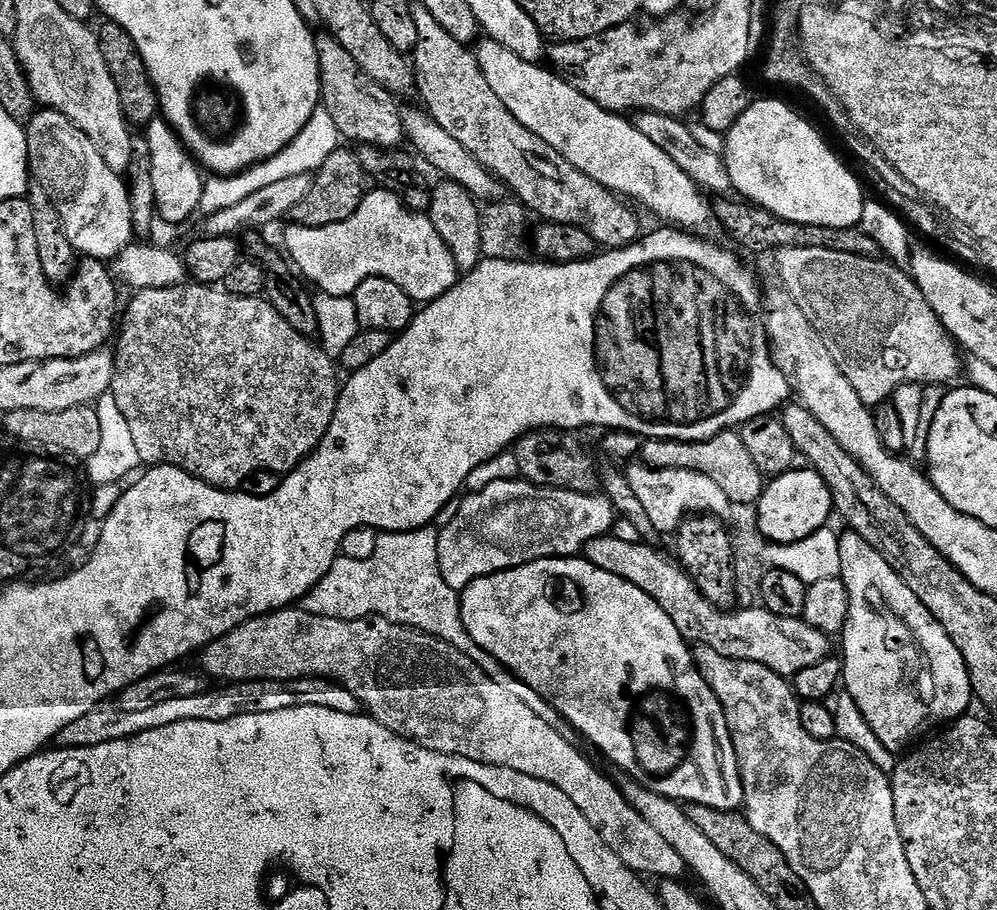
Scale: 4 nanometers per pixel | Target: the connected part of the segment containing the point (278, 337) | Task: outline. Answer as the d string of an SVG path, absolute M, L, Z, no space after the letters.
M185 282L175 288L142 289L132 297L134 298L129 302L128 309L125 312L123 309L122 323L119 325L118 335L114 340L116 365L110 392L130 428L134 445L137 446L140 459L145 465L169 464L180 468L183 472L189 472L191 476L197 476L202 482L215 488L236 490L255 472L275 472L277 474L293 472L323 442L324 435L330 430L330 422L334 418L336 407L340 401L342 380L341 377L336 377L337 361L329 356L319 343L313 342L298 330L294 330L267 299L260 296L231 296L223 287L197 282Z

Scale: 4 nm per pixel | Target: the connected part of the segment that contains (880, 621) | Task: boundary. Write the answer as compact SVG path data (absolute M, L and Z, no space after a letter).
M851 530L839 533L840 575L838 579L844 583L848 591L848 617L844 623L842 639L844 639L844 656L842 655L842 684L846 692L853 696L871 730L878 736L881 749L896 752L899 748L907 749L912 739L927 724L952 722L965 715L972 704L974 689L968 673L966 662L950 642L950 634L942 630L940 623L918 602L914 590L906 586L906 582L886 562L886 558L862 534Z

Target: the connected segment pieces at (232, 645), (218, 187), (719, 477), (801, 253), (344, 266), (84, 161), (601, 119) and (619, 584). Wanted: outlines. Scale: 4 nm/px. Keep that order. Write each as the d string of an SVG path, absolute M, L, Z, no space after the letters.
M293 606L267 612L265 616L238 625L230 630L230 634L207 644L199 653L199 660L205 677L213 676L216 679L213 681L228 684L294 678L332 680L350 690L367 715L403 740L411 740L440 756L457 756L506 770L518 770L518 774L558 786L558 790L562 790L562 794L582 810L586 822L598 830L602 842L622 858L629 870L641 877L656 876L660 880L679 881L680 875L685 875L682 854L678 854L678 850L674 850L674 846L670 846L670 842L666 842L666 838L662 838L662 834L658 834L658 830L654 830L654 826L650 826L650 822L630 806L618 784L607 780L567 740L564 732L544 722L522 699L510 694L505 685L492 681L466 654L450 646L450 642L442 642L442 638L404 624L392 624L381 616L367 620L339 620L310 614L303 606Z
M317 110L306 122L304 129L284 147L277 156L254 164L246 172L237 172L235 176L209 175L204 182L199 211L205 217L212 216L218 210L227 210L230 206L242 202L242 198L250 198L250 194L258 194L258 190L266 190L266 186L274 186L274 182L282 182L285 178L294 178L298 174L316 174L320 167L330 158L330 154L338 151L342 137L338 126L334 126L334 118L323 110Z
M739 431L719 432L714 438L702 442L682 442L681 440L645 439L640 445L639 459L650 468L658 470L694 470L706 474L718 486L722 486L726 498L733 505L755 505L766 487L766 477L754 466L749 451L740 437Z
M779 249L776 254L782 261L779 262L780 280L783 291L788 293L789 298L796 303L798 308L802 310L802 314L806 314L806 318L814 326L814 330L818 330L818 334L822 338L822 342L826 342L826 350L830 350L830 358L834 358L834 362L838 363L838 370L842 370L846 375L846 380L850 382L850 386L854 386L854 390L858 390L858 398L862 398L862 402L869 406L877 406L885 402L891 401L897 390L904 384L916 384L927 386L929 384L945 384L951 385L956 375L961 375L962 360L960 364L961 349L955 340L949 336L948 331L942 326L942 322L938 318L938 314L934 314L934 310L930 306L930 302L926 300L926 294L922 294L922 290L916 285L915 280L903 267L897 266L887 258L873 258L871 256L855 256L854 254L838 254L834 250L798 250L793 253L787 249Z
M376 190L376 193L369 195L358 206L358 210L346 222L338 222L334 226L322 226L321 228L301 228L291 226L284 232L284 244L291 263L298 269L299 275L309 285L317 284L319 291L326 295L351 297L352 293L366 282L366 278L386 278L392 280L394 286L402 286L406 294L414 302L427 302L437 300L442 294L446 294L456 285L458 269L455 258L451 254L442 235L434 228L433 222L428 214L421 215L420 220L420 272L400 272L400 264L396 261L396 208L388 204L389 197L383 191Z
M39 109L25 125L29 173L33 181L48 194L60 214L68 240L75 251L87 259L113 260L133 243L134 230L130 210L127 181L117 172L110 170L89 136L60 111Z
M483 39L475 53L486 82L510 114L558 150L571 165L616 195L636 200L667 225L681 228L700 239L720 238L722 229L715 207L707 204L701 189L690 176L642 134L631 119L606 111L572 84L566 83L559 73L526 62L501 43Z
M553 556L551 560L535 560L505 572L478 578L470 582L470 586L466 586L464 591L459 593L459 597L462 622L474 642L497 659L515 679L540 694L542 699L558 712L569 729L577 728L614 767L625 772L625 777L635 780L643 788L649 788L654 794L675 800L684 806L701 804L713 807L714 810L735 812L743 805L744 787L740 781L740 767L734 754L722 706L702 678L688 641L682 638L682 634L678 634L678 626L674 626L670 614L666 614L666 610L662 610L662 606L658 606L658 602L654 602L650 594L618 578L618 574L606 574L606 570L598 570L598 566L594 566L589 560Z

